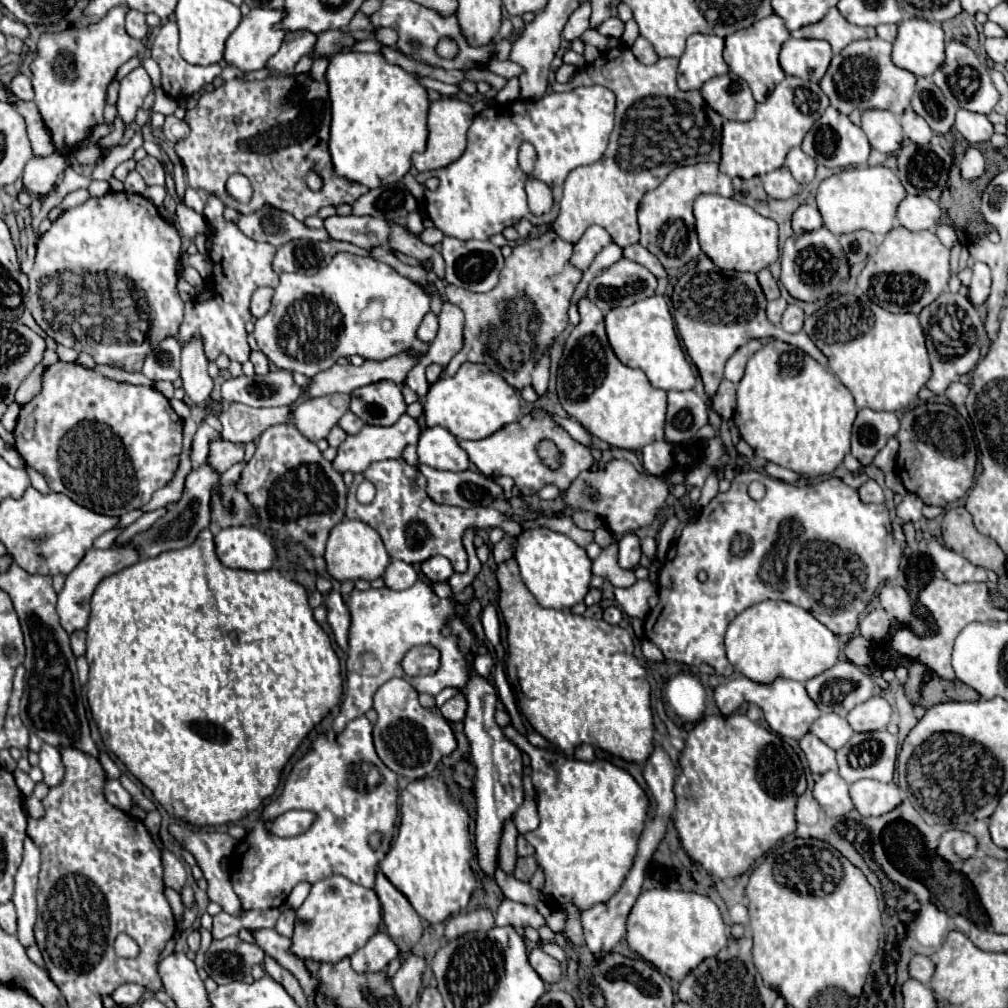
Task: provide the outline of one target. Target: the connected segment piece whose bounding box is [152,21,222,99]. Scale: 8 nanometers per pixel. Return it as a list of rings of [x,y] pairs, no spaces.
[[[166,21],[160,27],[160,31],[154,39],[154,45],[152,45],[152,59],[156,59],[160,65],[162,89],[166,91],[166,95],[170,95],[174,99],[186,99],[186,97],[198,93],[206,83],[212,83],[222,73],[220,65],[202,67],[202,65],[192,65],[192,63],[182,59],[182,55],[178,53],[178,25],[174,21]]]

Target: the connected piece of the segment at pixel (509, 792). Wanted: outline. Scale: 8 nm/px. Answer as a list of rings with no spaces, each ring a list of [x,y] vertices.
[[[460,617],[446,619],[442,635],[458,637],[458,647],[468,661],[468,683],[464,687],[464,695],[468,701],[468,711],[464,717],[464,731],[470,741],[470,761],[476,767],[476,781],[474,781],[474,795],[476,795],[476,847],[478,859],[484,873],[494,873],[496,859],[498,859],[498,839],[502,833],[502,825],[508,817],[512,817],[518,807],[522,805],[522,753],[520,749],[508,741],[502,729],[494,721],[494,705],[498,701],[494,685],[474,669],[474,659],[478,655],[476,639],[464,625]]]

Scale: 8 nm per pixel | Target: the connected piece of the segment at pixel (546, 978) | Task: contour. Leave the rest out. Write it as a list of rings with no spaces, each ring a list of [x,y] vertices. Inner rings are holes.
[[[540,947],[532,949],[532,951],[528,953],[528,959],[530,959],[530,965],[532,965],[534,971],[542,977],[544,983],[554,983],[554,981],[560,979],[560,975],[562,975],[560,963],[558,963],[554,957],[546,955]]]

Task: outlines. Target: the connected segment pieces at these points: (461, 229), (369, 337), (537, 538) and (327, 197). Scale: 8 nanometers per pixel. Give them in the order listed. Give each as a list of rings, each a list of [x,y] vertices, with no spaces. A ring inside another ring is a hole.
[[[590,85],[590,87],[576,87],[566,93],[548,93],[538,101],[514,101],[508,105],[490,105],[484,111],[480,111],[470,129],[468,129],[468,147],[464,155],[436,171],[424,171],[416,175],[418,183],[424,183],[428,177],[438,177],[440,185],[436,191],[424,189],[426,197],[426,209],[434,225],[448,237],[456,237],[462,241],[468,239],[488,239],[494,233],[502,233],[504,227],[516,225],[522,217],[530,219],[532,225],[546,225],[552,223],[558,215],[558,203],[562,197],[562,185],[568,173],[580,165],[590,165],[596,163],[608,145],[608,137],[614,129],[614,109],[616,109],[616,95],[602,87],[602,85]],[[528,141],[536,147],[536,165],[534,165],[534,177],[544,181],[554,195],[554,205],[550,213],[544,213],[536,217],[526,203],[526,193],[524,193],[524,171],[518,165],[518,149],[520,145]]]
[[[338,253],[328,267],[318,271],[316,275],[300,275],[300,273],[282,273],[280,285],[274,291],[272,307],[260,319],[256,319],[254,337],[262,353],[278,367],[288,371],[304,373],[306,377],[314,377],[318,371],[332,367],[338,357],[360,355],[370,361],[384,361],[394,355],[416,351],[418,355],[428,353],[428,343],[420,341],[416,331],[430,311],[428,293],[412,283],[410,279],[398,275],[390,265],[376,261],[372,257],[360,257],[352,253]]]
[[[546,527],[524,529],[518,537],[514,559],[520,565],[520,573],[526,587],[542,607],[568,609],[576,603],[582,603],[590,589],[592,561],[588,559],[586,551],[578,547],[570,537],[556,533],[552,529],[546,529]]]
[[[290,73],[282,77],[268,77],[264,81],[246,81],[232,79],[226,81],[212,93],[204,93],[194,109],[186,111],[184,121],[190,125],[190,135],[176,143],[176,155],[182,159],[188,185],[194,189],[202,189],[206,193],[218,195],[226,207],[234,207],[240,213],[254,213],[262,205],[272,205],[280,211],[292,213],[296,219],[306,219],[308,215],[316,215],[326,205],[354,203],[368,189],[360,183],[350,183],[334,175],[330,153],[328,153],[328,131],[330,131],[330,95],[326,81],[316,81],[310,73]],[[308,169],[314,169],[322,175],[324,187],[314,193],[306,187],[304,175]],[[240,173],[246,175],[252,183],[252,199],[248,203],[238,203],[226,191],[226,181],[230,175]]]

